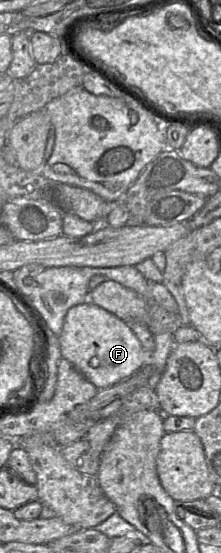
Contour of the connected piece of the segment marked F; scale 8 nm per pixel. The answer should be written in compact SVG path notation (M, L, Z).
M91 302L68 310L58 340L62 358L68 360L98 390L117 384L147 361L147 352L128 325Z

